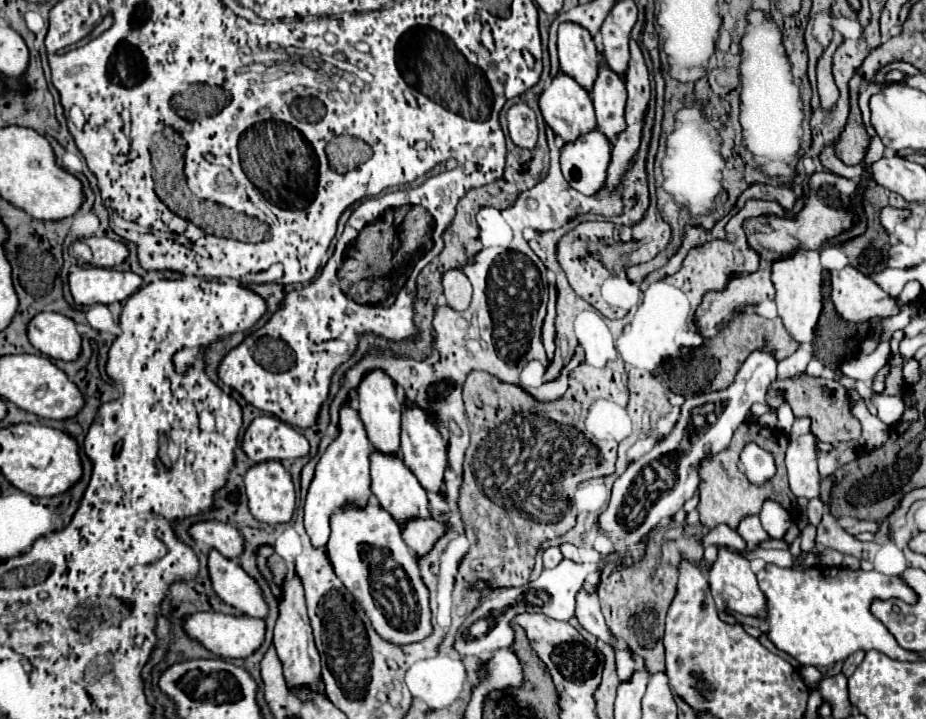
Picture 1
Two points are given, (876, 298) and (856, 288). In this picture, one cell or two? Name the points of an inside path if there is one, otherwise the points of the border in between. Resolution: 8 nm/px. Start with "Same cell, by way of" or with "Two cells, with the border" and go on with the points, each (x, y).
Same cell, by way of (866, 296)

